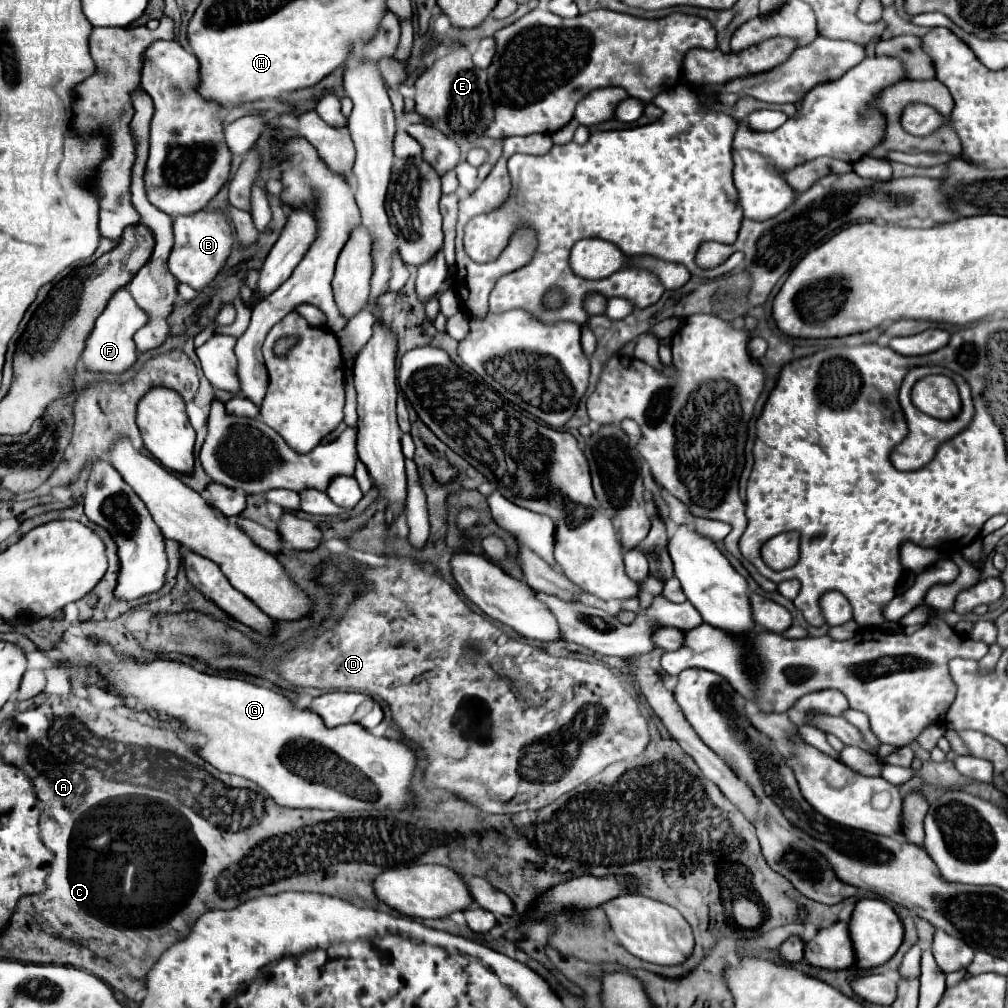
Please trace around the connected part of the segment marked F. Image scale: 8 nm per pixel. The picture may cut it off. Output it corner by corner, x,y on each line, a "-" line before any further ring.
122,287
108,303
108,307
104,309
104,313
98,317
96,327
92,331
92,335
86,341
86,349
82,355
84,361
84,369
94,371
94,373
114,373
120,375
124,371
128,371
134,363
136,363
136,345
132,341
134,333
144,327
148,323
148,315
146,311
142,311
132,295
128,293
126,287

